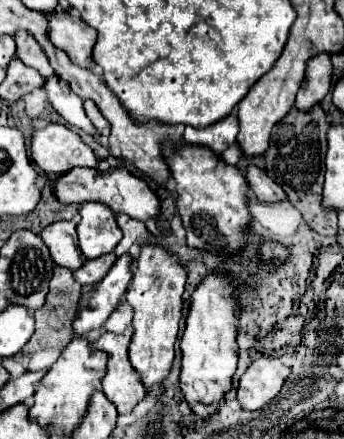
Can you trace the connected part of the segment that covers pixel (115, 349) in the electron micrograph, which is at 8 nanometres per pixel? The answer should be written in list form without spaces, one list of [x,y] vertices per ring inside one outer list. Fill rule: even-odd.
[[[133,328],[123,334],[103,334],[93,346],[107,352],[107,374],[101,380],[105,396],[117,406],[119,414],[131,414],[133,408],[145,398],[147,390],[129,362],[129,342]]]

